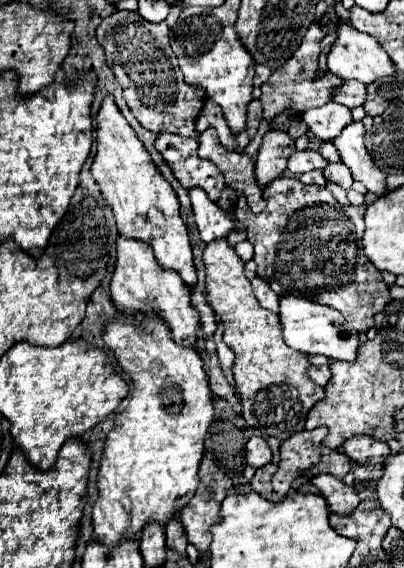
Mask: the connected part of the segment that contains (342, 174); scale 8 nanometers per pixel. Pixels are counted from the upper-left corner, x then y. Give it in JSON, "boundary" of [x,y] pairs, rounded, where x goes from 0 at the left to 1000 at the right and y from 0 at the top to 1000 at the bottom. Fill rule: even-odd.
{"boundary":[[[812,287],[812,294],[802,298],[802,312],[822,322],[837,322],[847,333],[866,333],[871,326],[866,298],[851,287]]]}

